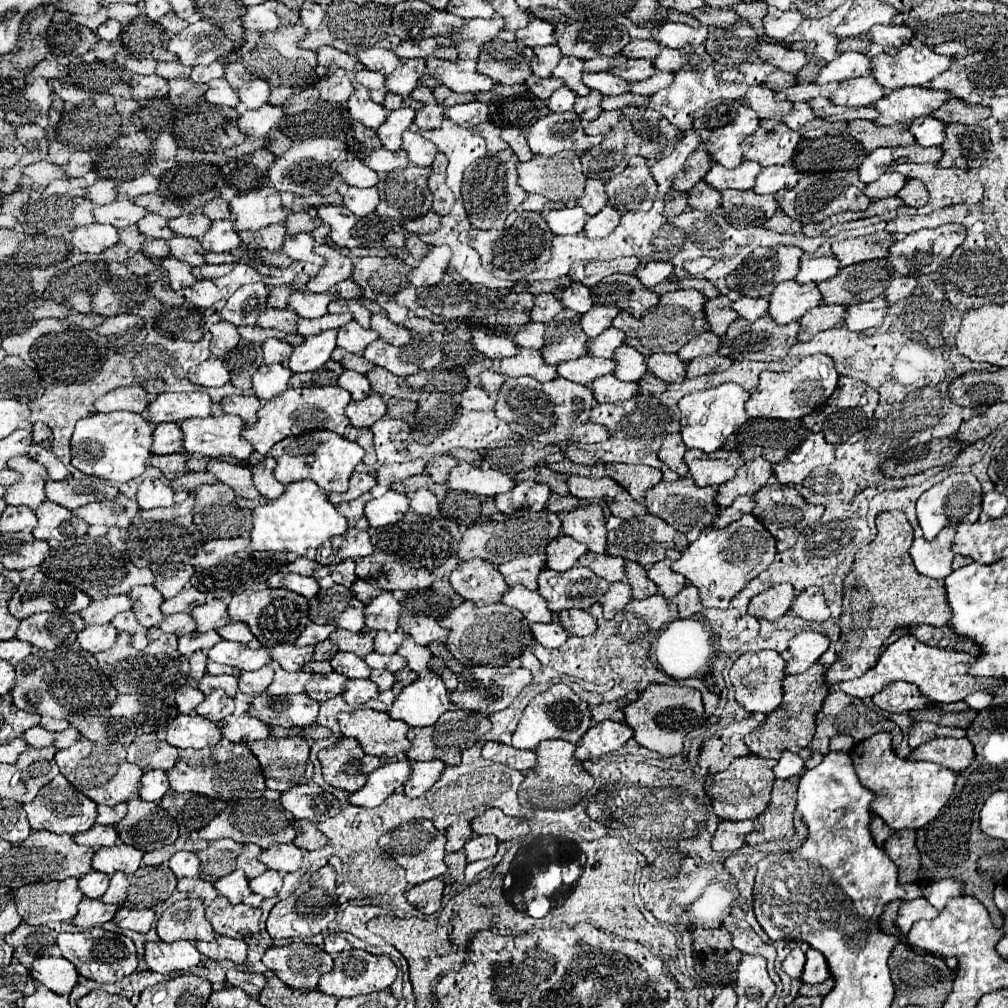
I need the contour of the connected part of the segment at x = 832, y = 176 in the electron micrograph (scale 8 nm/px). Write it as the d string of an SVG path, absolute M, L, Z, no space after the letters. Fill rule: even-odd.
M833 170L833 172L823 172L823 174L801 174L799 182L791 190L783 190L775 194L775 200L779 208L791 218L799 220L803 224L809 222L821 222L831 214L841 214L847 210L867 210L871 200L863 194L865 184L859 182L855 170Z

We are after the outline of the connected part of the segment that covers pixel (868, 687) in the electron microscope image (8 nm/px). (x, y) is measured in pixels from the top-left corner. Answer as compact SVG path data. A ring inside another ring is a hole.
M905 634L899 640L895 640L881 654L879 662L871 670L867 670L861 678L835 684L831 690L843 690L845 694L851 694L851 696L863 700L863 698L871 698L879 690L883 690L883 686L887 686L889 682L905 680L905 682L915 684L925 698L941 704L941 702L959 702L967 694L973 694L973 692L995 692L997 688L1007 684L1005 680L997 680L997 678L971 678L971 676L967 676L967 668L969 668L969 664L967 664L965 652L955 652L955 650L945 650L945 648L929 648L929 646L921 644L917 638Z

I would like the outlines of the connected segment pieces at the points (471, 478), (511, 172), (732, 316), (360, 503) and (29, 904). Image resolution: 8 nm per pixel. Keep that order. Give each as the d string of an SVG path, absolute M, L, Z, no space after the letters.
M459 462L447 476L449 490L467 492L477 496L497 496L501 492L511 490L515 482L507 474L499 474L499 470L483 470L471 466L467 462Z
M507 148L493 154L491 158L489 156L481 158L475 166L465 170L463 182L461 182L461 196L463 196L463 206L467 210L471 226L479 230L503 228L505 218L513 210L517 210L519 204L525 200L527 192L517 184L517 174L515 174L517 162L519 160L515 158L515 154L511 154L511 150Z
M717 296L713 300L707 300L703 312L709 324L709 332L719 336L723 336L723 330L727 330L727 326L739 318L735 312L731 312L731 302L727 300L727 296Z
M371 492L363 494L361 498L353 500L353 502L345 502L345 504L339 504L337 506L337 512L345 518L361 518L363 516L363 506L371 500Z
M75 878L63 882L35 882L15 890L15 904L25 924L71 920L81 900L83 892L77 888Z

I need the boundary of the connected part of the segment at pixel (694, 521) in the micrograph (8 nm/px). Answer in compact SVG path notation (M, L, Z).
M685 476L675 482L659 482L649 488L645 492L645 508L649 514L665 520L679 532L703 530L711 526L711 518L715 518L715 514L719 512L719 506L715 506L715 494L715 488L699 488L695 486L695 482L691 482L689 476Z

